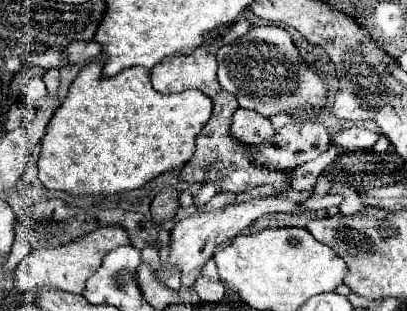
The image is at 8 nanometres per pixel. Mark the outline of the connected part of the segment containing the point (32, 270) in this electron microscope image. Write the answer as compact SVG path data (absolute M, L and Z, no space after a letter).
M104 225L100 229L94 229L92 233L86 233L84 237L78 237L78 239L66 243L66 245L34 249L16 269L16 289L22 293L30 293L36 287L52 285L52 287L64 289L68 293L82 293L88 277L92 277L92 273L96 273L104 255L122 245L130 245L128 231L120 225Z

